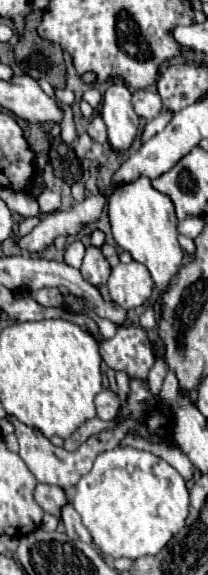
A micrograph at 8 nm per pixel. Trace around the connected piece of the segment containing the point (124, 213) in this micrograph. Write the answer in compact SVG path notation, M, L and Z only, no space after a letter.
M139 178L137 182L119 186L109 196L109 220L115 242L133 256L133 260L147 266L151 272L153 284L159 294L167 292L171 288L171 280L177 276L181 262L183 262L183 250L177 242L177 218L171 200L157 192L149 178Z

